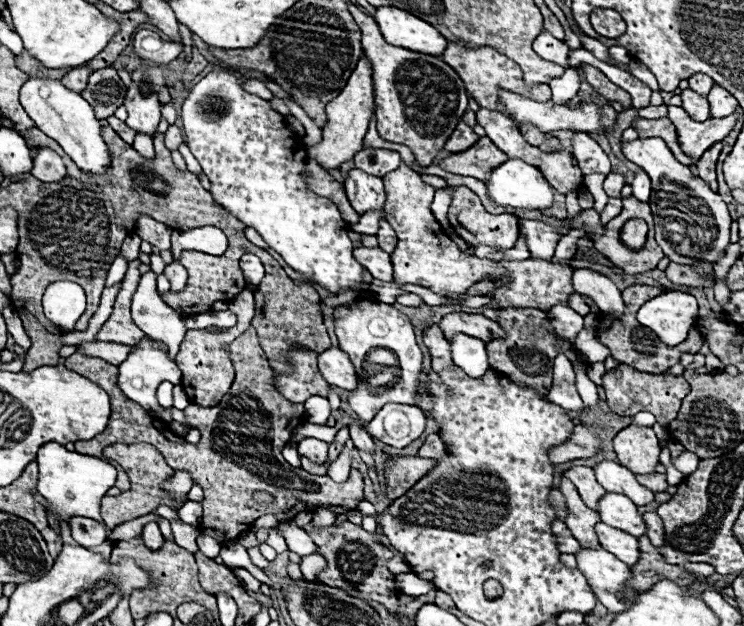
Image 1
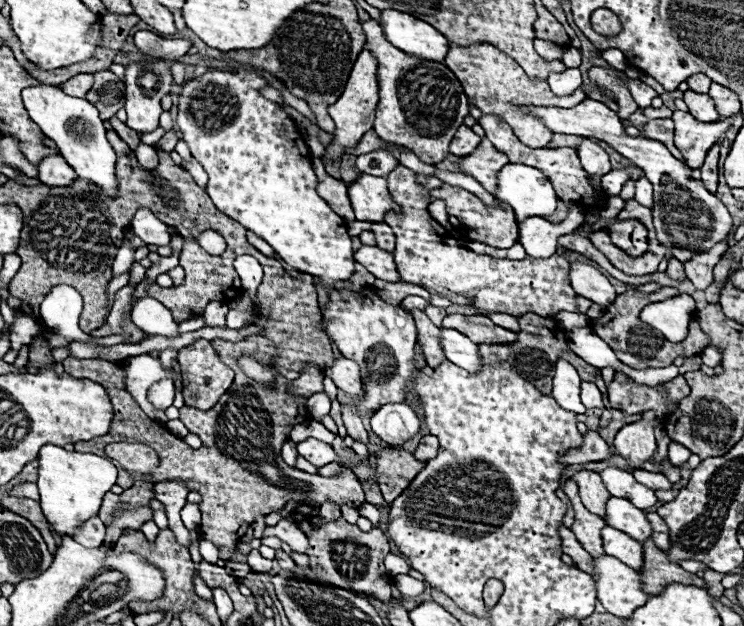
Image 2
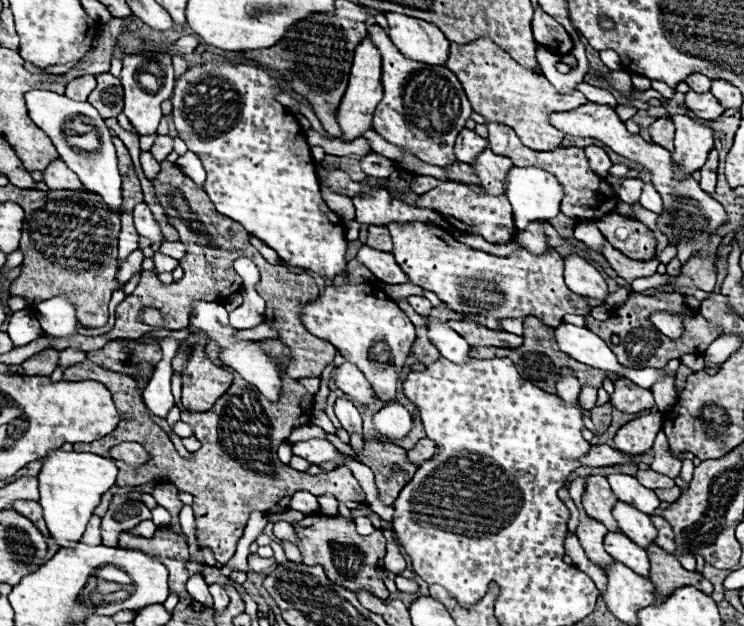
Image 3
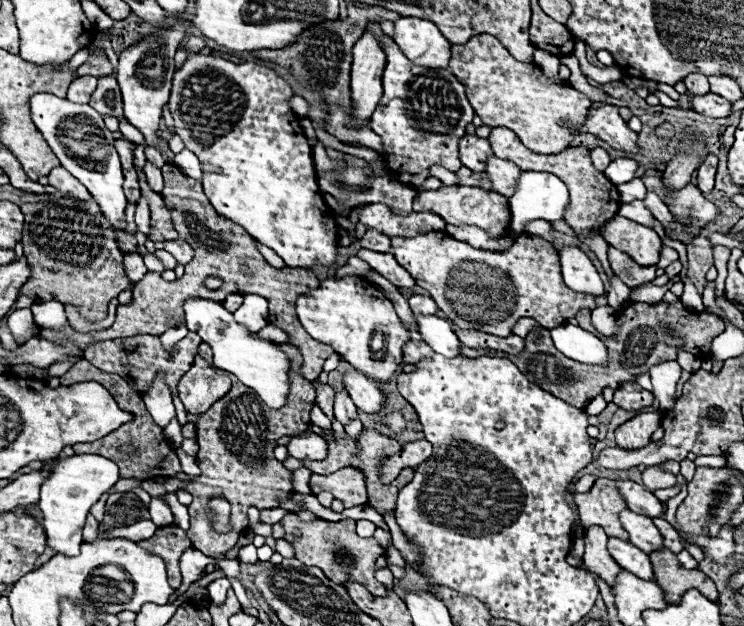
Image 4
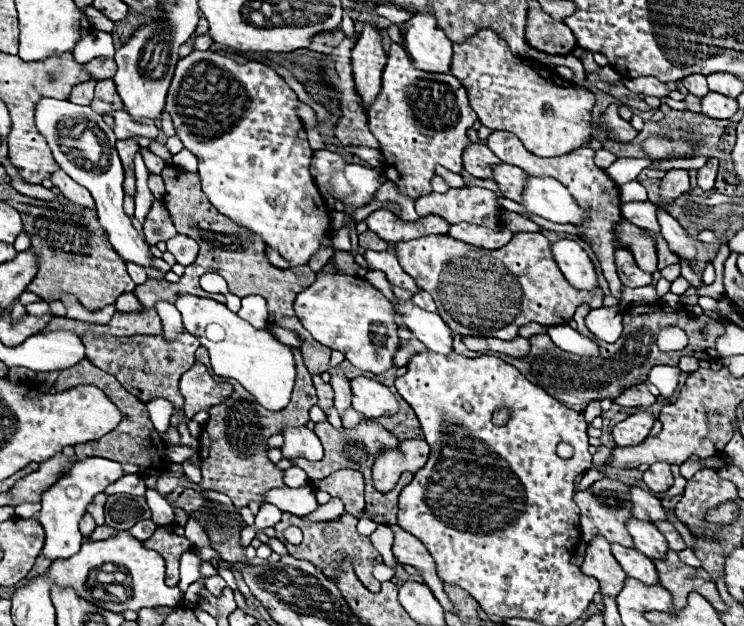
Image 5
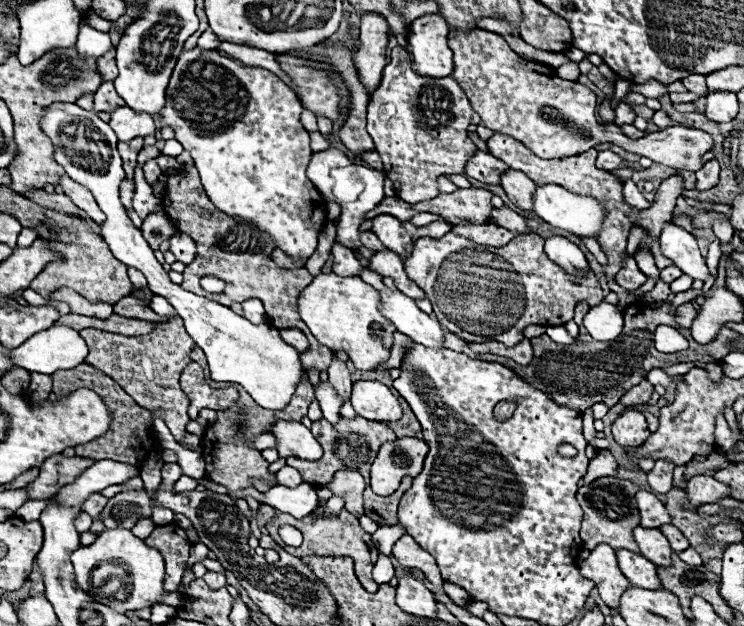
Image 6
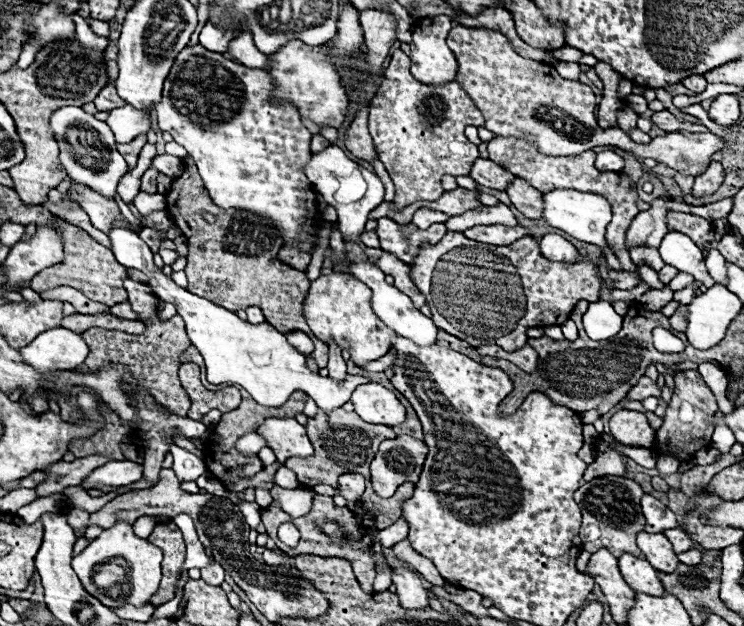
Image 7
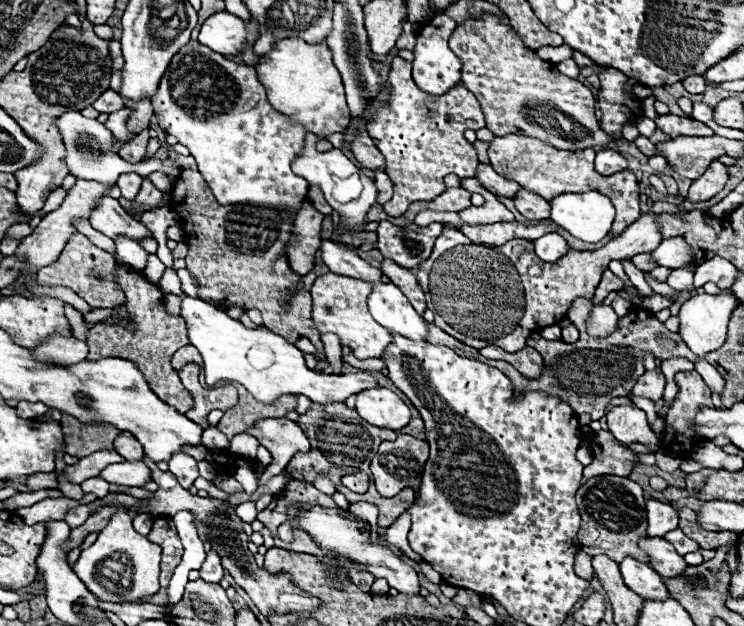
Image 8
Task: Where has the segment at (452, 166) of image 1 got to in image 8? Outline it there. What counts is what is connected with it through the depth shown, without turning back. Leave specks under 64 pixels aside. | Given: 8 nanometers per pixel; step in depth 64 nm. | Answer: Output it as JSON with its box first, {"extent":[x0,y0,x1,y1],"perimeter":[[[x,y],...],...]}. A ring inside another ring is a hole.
{"extent":[514,190,548,220],"perimeter":[[[522,190],[516,194],[514,198],[514,204],[518,208],[518,212],[522,216],[526,216],[528,220],[548,220],[548,200],[540,198],[538,194],[532,194],[528,190]]]}

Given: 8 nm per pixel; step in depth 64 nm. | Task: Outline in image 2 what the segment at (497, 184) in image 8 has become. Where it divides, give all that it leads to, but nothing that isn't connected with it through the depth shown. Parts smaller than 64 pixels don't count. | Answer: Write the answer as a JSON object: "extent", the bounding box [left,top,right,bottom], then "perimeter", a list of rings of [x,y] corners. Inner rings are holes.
{"extent":[450,124,482,158],"perimeter":[[[462,124],[450,144],[450,154],[458,156],[458,158],[462,158],[464,154],[472,154],[472,150],[476,150],[476,146],[480,146],[480,142],[482,142],[482,138],[478,134],[474,134],[472,128]]]}

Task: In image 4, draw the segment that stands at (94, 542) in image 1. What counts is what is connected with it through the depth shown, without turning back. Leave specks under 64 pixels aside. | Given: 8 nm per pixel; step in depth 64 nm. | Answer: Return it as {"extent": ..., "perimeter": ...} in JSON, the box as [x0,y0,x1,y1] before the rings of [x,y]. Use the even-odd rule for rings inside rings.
{"extent":[84,516,98,542],"perimeter":[[[88,516],[86,518],[86,524],[84,524],[84,542],[94,542],[98,538],[98,522],[94,516]]]}

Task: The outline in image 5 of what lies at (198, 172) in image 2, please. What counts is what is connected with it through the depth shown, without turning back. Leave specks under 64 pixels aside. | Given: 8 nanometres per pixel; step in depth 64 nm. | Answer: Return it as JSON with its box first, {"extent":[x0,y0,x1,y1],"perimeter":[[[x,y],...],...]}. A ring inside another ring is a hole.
{"extent":[172,148,198,172],"perimeter":[[[186,148],[180,152],[180,154],[174,154],[172,156],[172,160],[174,160],[174,166],[176,168],[182,168],[184,172],[196,172],[198,168],[198,160],[196,160],[196,156],[192,156]]]}

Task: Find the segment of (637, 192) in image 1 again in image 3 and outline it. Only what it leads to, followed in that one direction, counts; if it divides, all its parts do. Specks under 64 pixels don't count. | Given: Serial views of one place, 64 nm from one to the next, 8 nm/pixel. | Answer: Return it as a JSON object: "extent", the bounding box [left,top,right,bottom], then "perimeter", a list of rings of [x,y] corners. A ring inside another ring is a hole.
{"extent":[638,184,664,214],"perimeter":[[[644,184],[642,196],[640,196],[638,202],[640,202],[646,210],[650,210],[650,212],[656,212],[656,214],[662,214],[662,212],[664,212],[662,198],[660,198],[660,194],[654,190],[654,186],[650,186],[650,184]]]}

